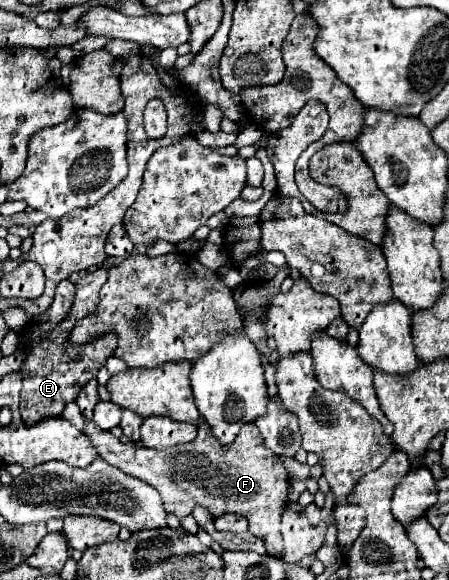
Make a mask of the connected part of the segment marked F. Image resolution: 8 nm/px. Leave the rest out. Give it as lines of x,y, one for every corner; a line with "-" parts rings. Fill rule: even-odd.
87,420
85,434
105,462
157,488
163,498
163,506
169,514
181,520
185,516
191,516
195,506
203,506
213,518
223,514
243,516
249,522
249,532
265,542
267,554
281,554
283,544
279,520
281,512
285,510
285,504
289,502
289,476
279,458
263,444
255,424
243,424
237,440
229,446
223,446
219,444
219,440
215,440
211,428
201,422
199,434
193,442
163,450
137,446
133,442
123,444
111,432
99,430
93,420

